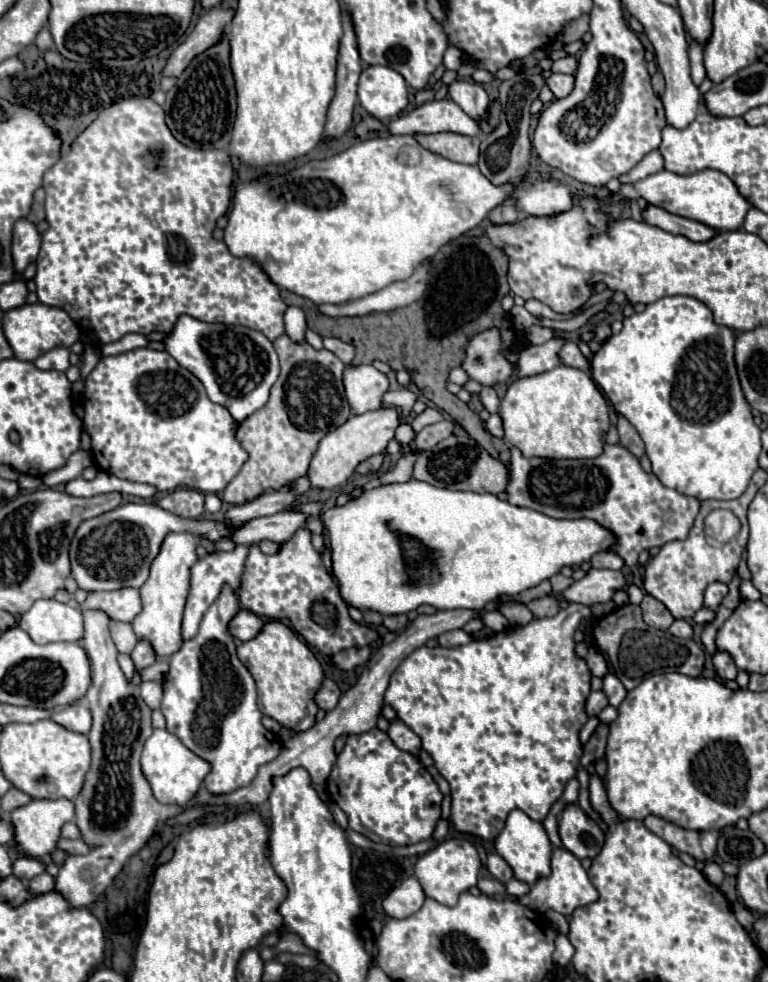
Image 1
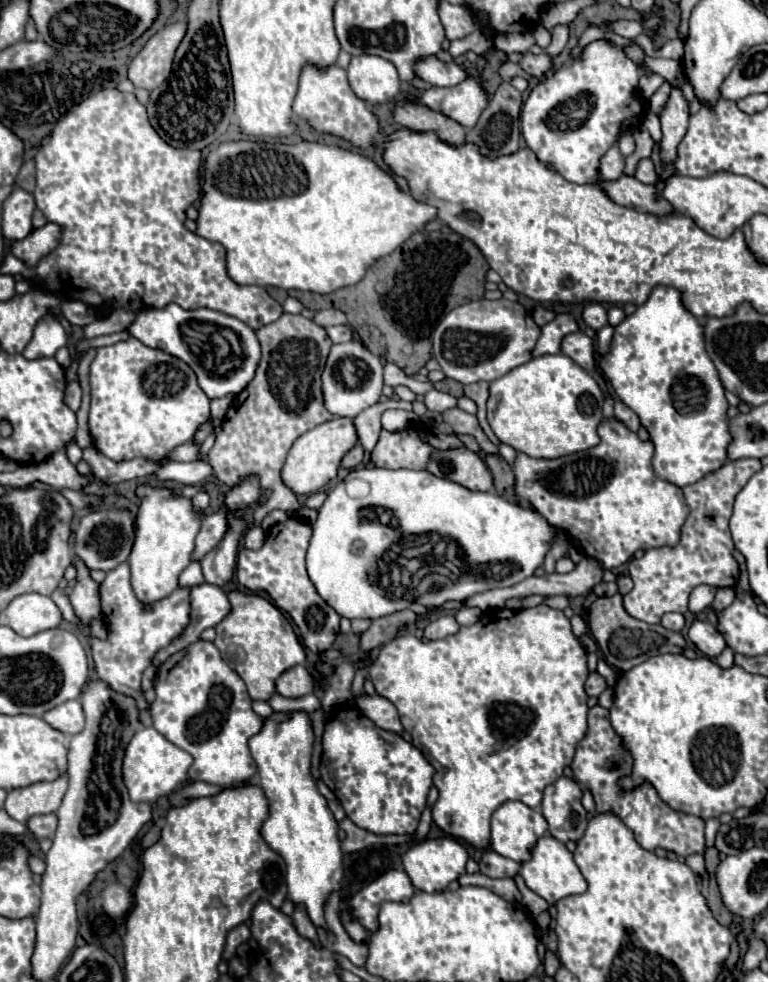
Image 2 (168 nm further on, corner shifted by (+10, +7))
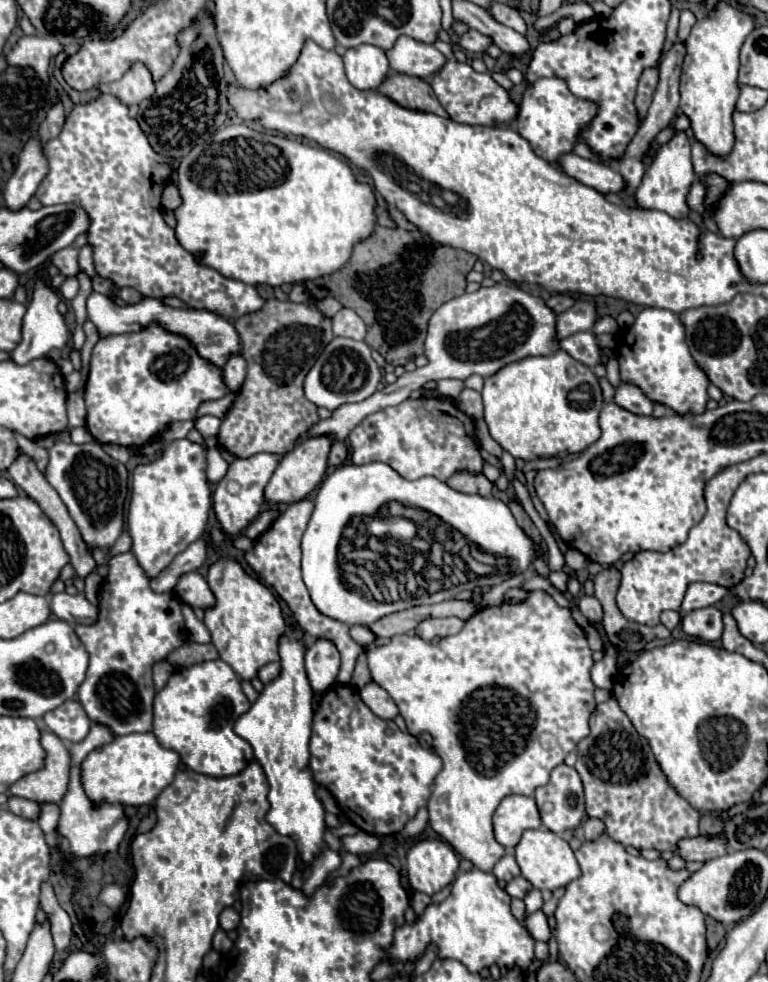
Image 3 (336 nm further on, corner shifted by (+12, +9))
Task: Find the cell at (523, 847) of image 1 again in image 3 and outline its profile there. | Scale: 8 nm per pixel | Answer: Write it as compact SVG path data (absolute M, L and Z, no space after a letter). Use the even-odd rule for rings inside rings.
M506 796L494 812L494 836L506 848L514 850L524 830L540 828L540 814L534 798Z

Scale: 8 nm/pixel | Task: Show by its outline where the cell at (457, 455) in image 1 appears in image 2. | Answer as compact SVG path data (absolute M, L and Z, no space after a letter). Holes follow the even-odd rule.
M468 448L462 450L436 450L428 472L432 472L438 478L462 484L468 490L480 490L480 492L492 492L492 474L488 472L484 460L474 454Z

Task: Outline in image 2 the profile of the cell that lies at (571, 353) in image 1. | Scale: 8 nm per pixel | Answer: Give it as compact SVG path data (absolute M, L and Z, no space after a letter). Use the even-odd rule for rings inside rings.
M584 332L568 334L562 340L562 352L570 356L578 366L582 366L588 372L596 370L596 354L594 354L594 342Z

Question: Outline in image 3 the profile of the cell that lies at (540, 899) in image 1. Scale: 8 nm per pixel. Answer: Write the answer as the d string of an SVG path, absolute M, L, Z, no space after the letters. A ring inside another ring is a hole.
M536 828L536 830L526 830L522 834L520 844L514 848L516 854L516 862L522 870L522 876L538 890L556 890L556 888L564 888L568 886L572 880L580 878L580 866L574 858L572 848L568 846L568 842L560 836L556 836L550 830L544 828Z

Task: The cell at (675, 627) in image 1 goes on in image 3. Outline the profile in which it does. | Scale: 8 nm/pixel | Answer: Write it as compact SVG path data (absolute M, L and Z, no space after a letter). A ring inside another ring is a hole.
M674 610L662 612L660 622L662 622L662 624L668 628L668 630L674 630L674 628L680 624L680 612L674 612Z

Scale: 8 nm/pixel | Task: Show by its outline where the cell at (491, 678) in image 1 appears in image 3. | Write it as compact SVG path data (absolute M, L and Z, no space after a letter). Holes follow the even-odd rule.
M536 590L530 592L530 596L524 602L518 604L510 604L504 602L500 606L492 606L492 608L482 608L478 610L472 618L466 620L464 628L456 634L456 636L446 636L442 638L438 644L434 642L426 642L418 636L394 636L390 638L390 642L386 646L368 646L366 650L368 654L368 668L372 674L372 680L382 686L392 700L396 702L400 716L404 718L408 732L416 738L422 740L424 734L432 736L432 750L442 758L442 770L434 780L434 788L432 788L432 796L428 800L428 812L430 812L430 826L434 828L436 834L440 834L460 856L464 856L466 860L470 860L476 868L484 870L484 872L492 872L494 864L504 856L504 846L500 846L494 838L492 832L492 814L498 808L498 804L510 796L510 794L522 794L522 796L532 796L534 790L538 786L544 786L550 778L552 768L556 768L558 764L564 762L566 754L570 754L572 750L576 750L578 742L582 738L586 738L590 734L590 726L588 726L588 718L590 712L594 710L596 702L594 702L594 684L590 680L590 668L594 664L592 660L592 650L588 648L586 636L582 632L582 628L572 620L570 610L568 608L560 608L550 594L546 594L544 590Z

